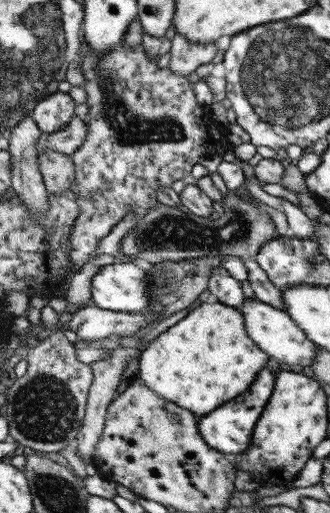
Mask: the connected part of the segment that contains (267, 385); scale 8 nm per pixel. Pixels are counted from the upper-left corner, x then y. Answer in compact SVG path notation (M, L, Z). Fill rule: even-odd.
M265 368L261 372L259 380L255 380L255 384L243 396L239 396L233 402L225 404L217 412L211 412L211 414L199 418L199 430L203 440L211 448L225 454L238 455L250 449L252 447L254 430L257 428L259 418L263 415L267 404L270 403L271 395L276 389L276 384L276 374Z

